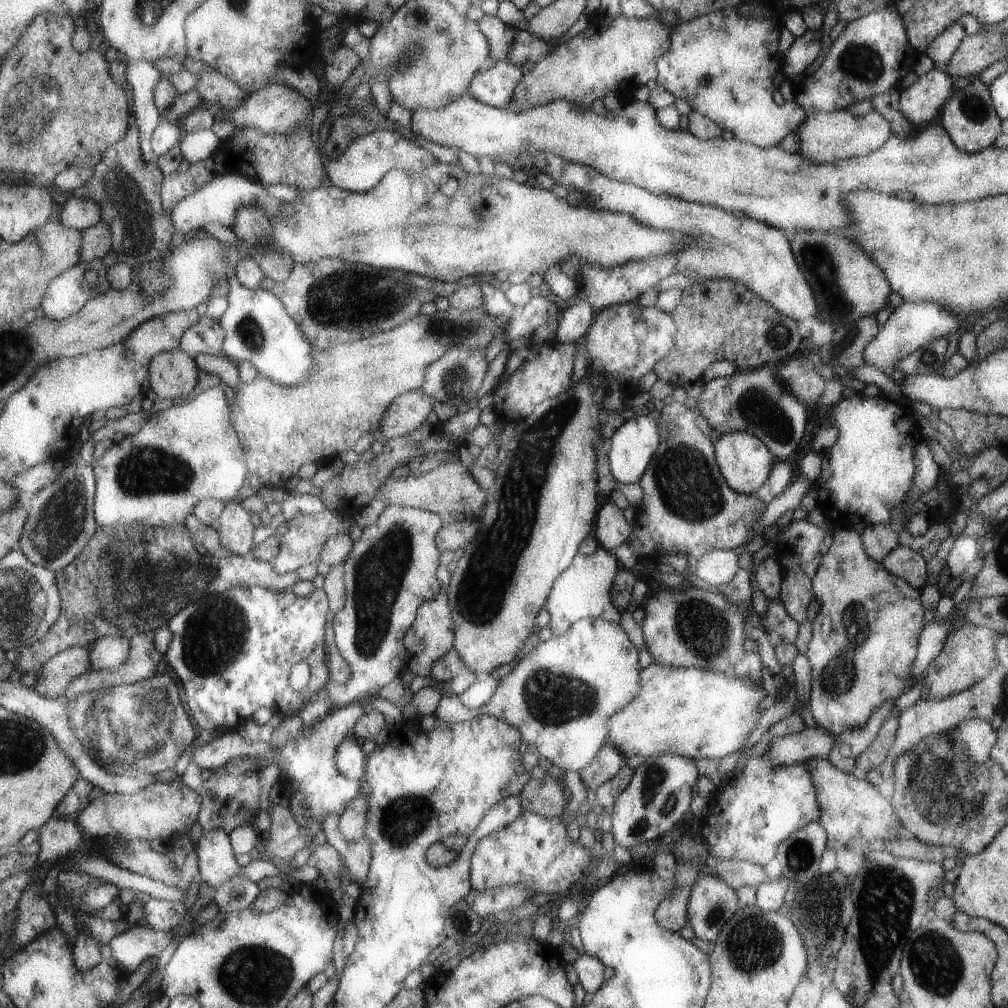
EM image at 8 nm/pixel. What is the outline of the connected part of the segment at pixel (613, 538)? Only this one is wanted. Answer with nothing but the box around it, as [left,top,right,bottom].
[594,501,629,551]

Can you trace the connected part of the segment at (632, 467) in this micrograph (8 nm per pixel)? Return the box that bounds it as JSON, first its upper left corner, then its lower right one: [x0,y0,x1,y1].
[607,415,659,484]

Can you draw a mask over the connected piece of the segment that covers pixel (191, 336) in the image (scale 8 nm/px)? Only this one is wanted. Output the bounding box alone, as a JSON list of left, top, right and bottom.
[180,318,226,357]

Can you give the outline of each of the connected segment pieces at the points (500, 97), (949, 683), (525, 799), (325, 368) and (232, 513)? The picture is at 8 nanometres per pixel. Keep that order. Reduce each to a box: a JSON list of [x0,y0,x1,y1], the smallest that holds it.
[[469,59,523,108],[920,621,998,699],[519,776,568,818],[231,304,493,489],[210,499,256,556]]

